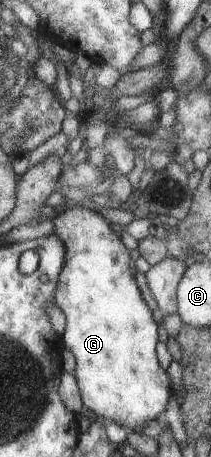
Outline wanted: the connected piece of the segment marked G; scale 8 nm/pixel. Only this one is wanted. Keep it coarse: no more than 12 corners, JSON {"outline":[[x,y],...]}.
{"outline":[[68,201],[53,302],[83,410],[128,431],[173,394],[120,236]]}

